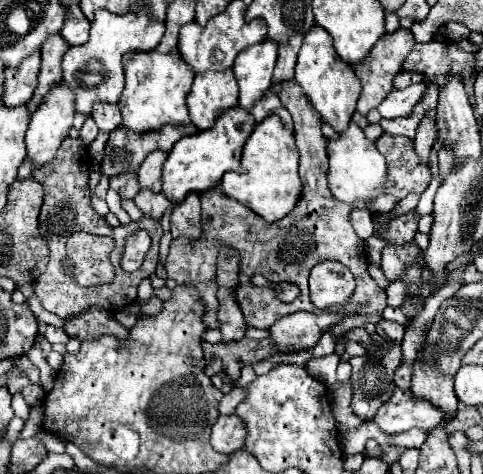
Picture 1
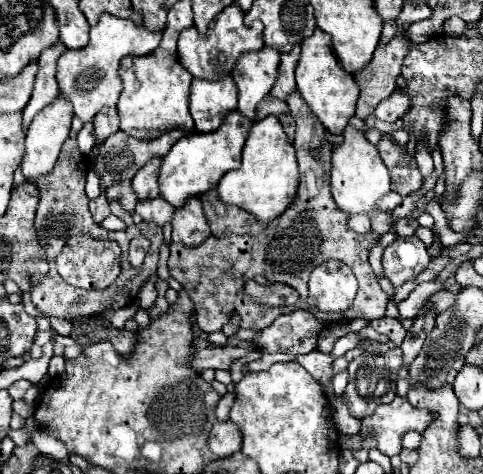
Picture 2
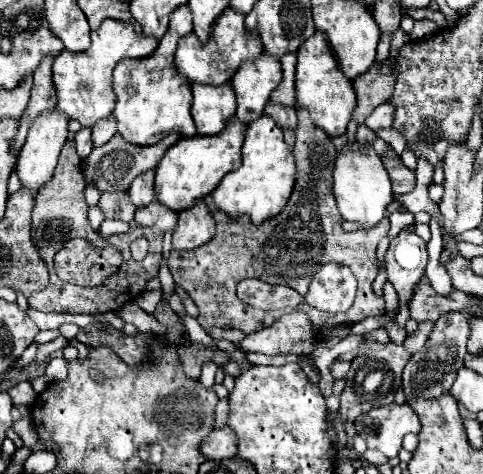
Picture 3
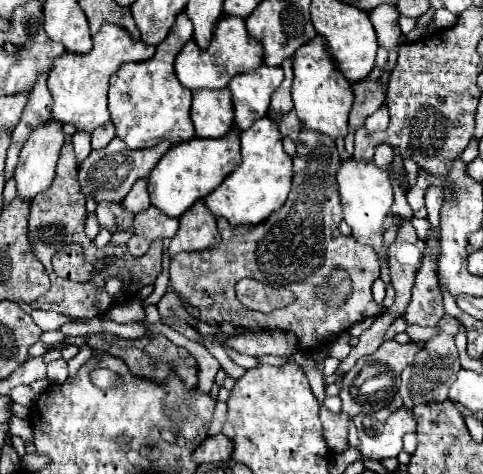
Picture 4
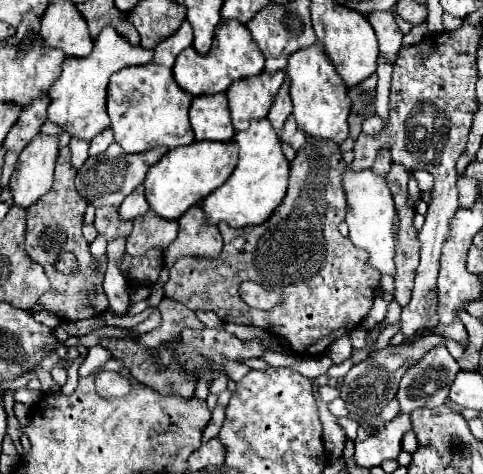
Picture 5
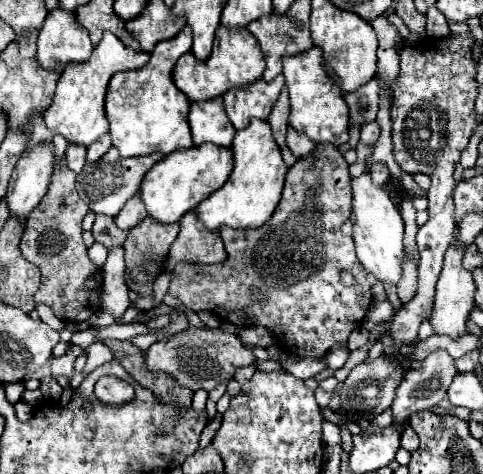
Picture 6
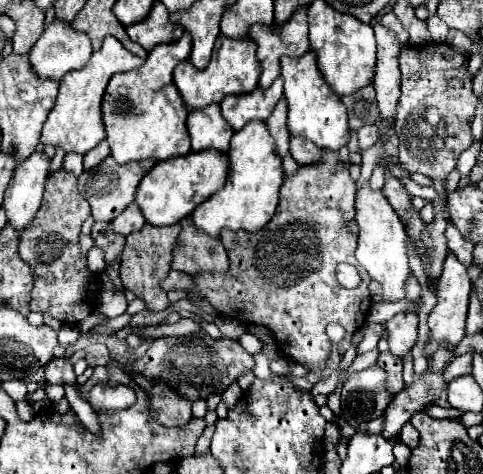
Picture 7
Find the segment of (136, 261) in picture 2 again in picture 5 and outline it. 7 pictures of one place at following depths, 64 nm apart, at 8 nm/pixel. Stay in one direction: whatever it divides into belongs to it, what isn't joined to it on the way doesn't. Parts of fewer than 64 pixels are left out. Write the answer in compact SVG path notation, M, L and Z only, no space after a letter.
M150 210L134 220L134 228L126 240L126 252L130 254L130 250L150 248L166 250L168 244L176 238L176 234L178 234L176 220L164 220L154 210Z

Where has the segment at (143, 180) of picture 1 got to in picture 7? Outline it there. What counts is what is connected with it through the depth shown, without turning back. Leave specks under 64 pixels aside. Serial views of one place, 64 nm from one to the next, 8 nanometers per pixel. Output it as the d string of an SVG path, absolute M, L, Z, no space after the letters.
M132 202L132 204L128 204L128 208L116 220L112 220L112 230L120 232L122 236L128 236L130 232L140 230L144 226L144 222L146 220L142 216L142 210L138 208L136 202Z

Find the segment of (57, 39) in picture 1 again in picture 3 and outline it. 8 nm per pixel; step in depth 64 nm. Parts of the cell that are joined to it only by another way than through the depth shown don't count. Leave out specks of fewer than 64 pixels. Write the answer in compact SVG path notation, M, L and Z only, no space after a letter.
M56 52L54 54L46 54L42 58L40 66L34 72L32 96L30 96L30 102L28 102L22 118L20 118L20 128L18 128L18 134L16 134L16 140L14 140L14 150L22 148L22 144L26 140L26 134L28 134L28 128L34 122L34 118L40 112L56 106L56 90L54 90L54 82L52 82L54 56L56 56Z

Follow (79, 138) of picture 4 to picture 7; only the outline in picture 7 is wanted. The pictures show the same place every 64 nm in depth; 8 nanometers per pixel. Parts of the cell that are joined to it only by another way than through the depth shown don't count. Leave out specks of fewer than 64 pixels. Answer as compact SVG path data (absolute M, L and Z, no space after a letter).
M68 152L66 156L64 156L64 170L68 170L68 172L72 172L74 176L80 176L82 174L82 154L76 154L76 152Z

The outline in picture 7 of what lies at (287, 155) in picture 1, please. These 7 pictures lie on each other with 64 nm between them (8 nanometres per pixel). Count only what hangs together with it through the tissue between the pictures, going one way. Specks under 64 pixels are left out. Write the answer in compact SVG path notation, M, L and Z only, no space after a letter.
M250 120L242 130L238 130L232 136L228 158L230 172L224 188L218 190L192 212L194 224L212 238L218 238L222 228L248 232L258 232L260 228L264 228L276 212L278 192L284 180L282 158L276 152L276 144L268 132L266 122Z

